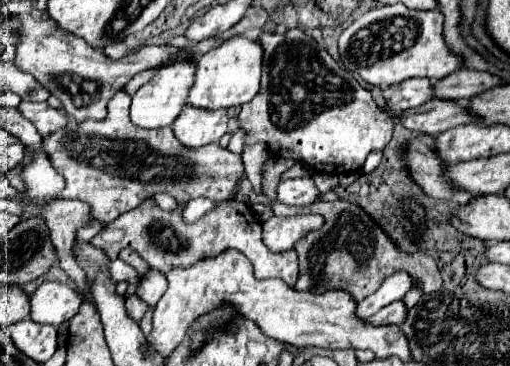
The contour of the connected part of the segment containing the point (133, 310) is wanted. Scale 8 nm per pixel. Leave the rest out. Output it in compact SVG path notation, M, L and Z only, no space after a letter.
M139 295L127 297L127 307L129 307L129 315L133 315L133 319L137 319L137 321L141 321L145 317L145 313L151 309L151 305L145 303Z

